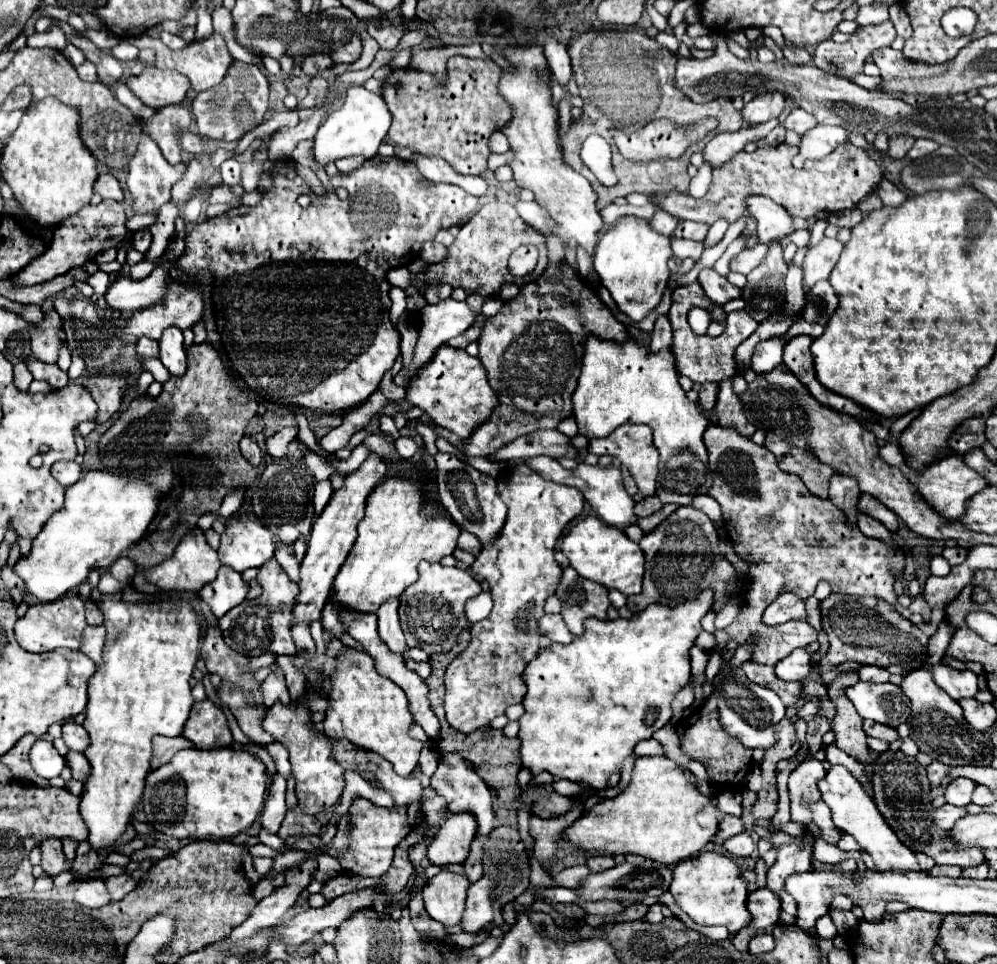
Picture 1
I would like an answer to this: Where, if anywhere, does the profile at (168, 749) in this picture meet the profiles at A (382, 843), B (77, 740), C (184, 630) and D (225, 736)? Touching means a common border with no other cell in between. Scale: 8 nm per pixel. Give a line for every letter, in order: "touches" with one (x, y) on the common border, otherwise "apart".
A: apart
B: apart
C: touches (152, 745)
D: touches (188, 740)

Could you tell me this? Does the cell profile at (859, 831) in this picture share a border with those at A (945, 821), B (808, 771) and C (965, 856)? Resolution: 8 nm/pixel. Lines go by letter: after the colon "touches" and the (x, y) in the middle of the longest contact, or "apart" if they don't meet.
A: apart
B: touches (817, 786)
C: touches (889, 826)

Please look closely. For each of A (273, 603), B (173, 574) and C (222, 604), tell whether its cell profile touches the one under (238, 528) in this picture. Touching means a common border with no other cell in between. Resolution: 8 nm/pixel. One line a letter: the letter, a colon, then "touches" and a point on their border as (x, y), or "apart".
A: touches (265, 562)
B: touches (218, 557)
C: touches (231, 567)

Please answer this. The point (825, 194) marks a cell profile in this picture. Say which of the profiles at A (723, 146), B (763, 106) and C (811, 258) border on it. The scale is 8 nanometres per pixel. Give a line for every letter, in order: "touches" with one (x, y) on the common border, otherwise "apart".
A: touches (728, 161)
B: apart
C: apart

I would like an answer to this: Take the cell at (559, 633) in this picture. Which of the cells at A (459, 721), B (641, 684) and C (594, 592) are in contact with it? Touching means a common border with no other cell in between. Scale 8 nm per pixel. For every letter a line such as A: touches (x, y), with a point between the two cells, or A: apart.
A: touches (538, 624)
B: touches (564, 643)
C: touches (566, 625)

